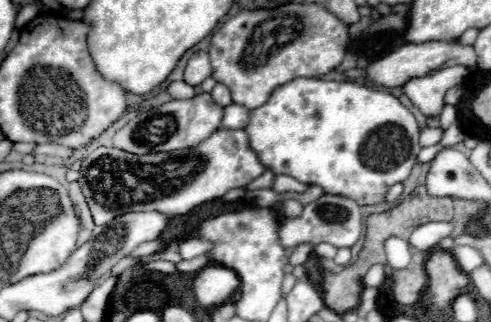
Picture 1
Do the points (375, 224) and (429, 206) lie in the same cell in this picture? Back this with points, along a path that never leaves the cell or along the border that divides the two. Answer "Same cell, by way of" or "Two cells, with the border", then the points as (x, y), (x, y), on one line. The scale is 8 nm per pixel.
Same cell, by way of (404, 218)

